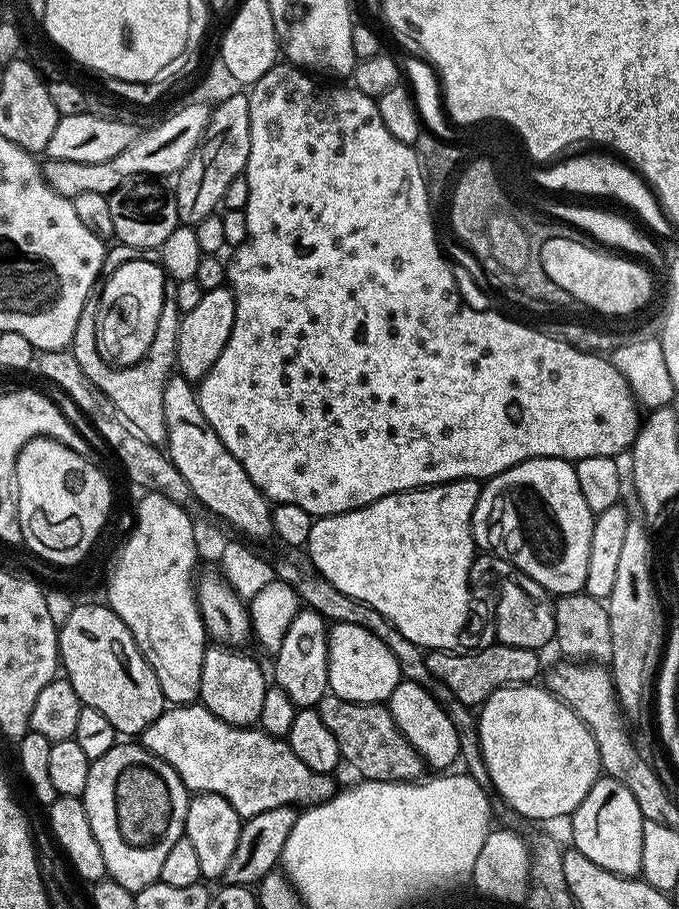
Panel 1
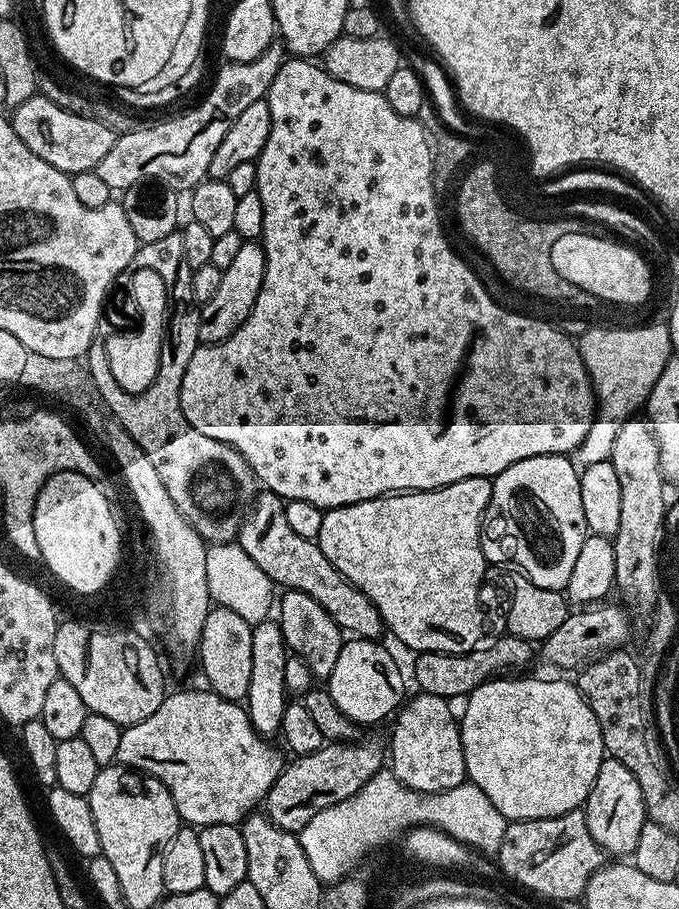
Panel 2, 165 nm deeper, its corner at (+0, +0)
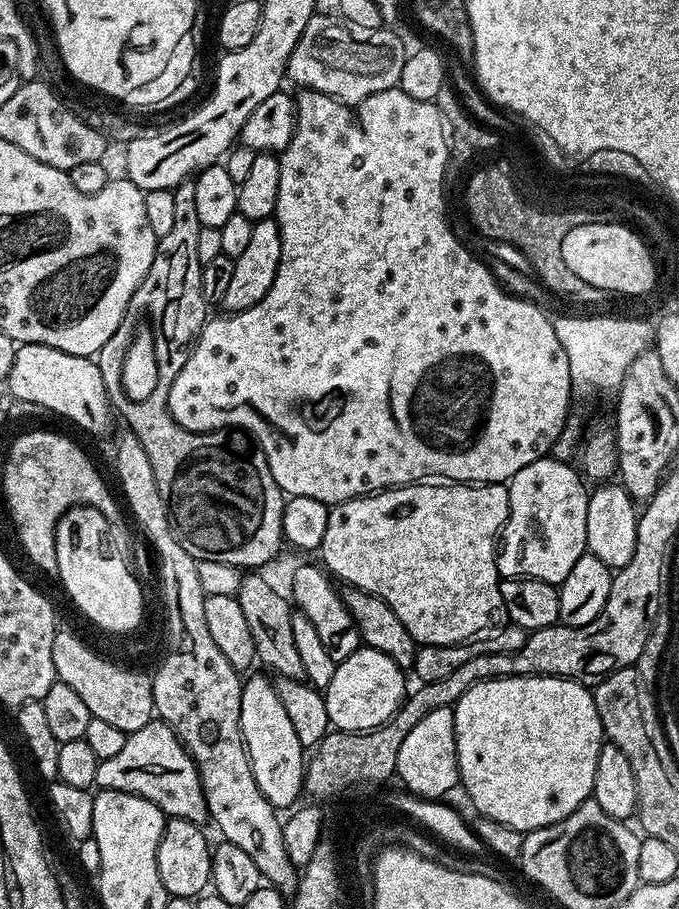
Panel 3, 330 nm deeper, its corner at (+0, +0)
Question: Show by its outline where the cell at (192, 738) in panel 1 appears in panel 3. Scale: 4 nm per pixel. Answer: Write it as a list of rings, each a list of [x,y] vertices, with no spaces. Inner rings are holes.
[[[153,718],[149,724],[142,726],[142,730],[129,732],[126,746],[122,746],[120,753],[114,754],[114,758],[101,760],[95,787],[138,794],[154,802],[154,806],[161,808],[168,818],[189,820],[199,825],[209,819],[196,763],[171,726],[159,718]]]

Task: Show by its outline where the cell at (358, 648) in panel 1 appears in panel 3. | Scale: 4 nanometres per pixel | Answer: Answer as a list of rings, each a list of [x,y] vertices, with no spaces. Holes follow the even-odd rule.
[[[361,646],[357,652],[350,654],[350,658],[337,663],[334,678],[330,678],[330,686],[323,689],[322,695],[326,702],[329,725],[342,732],[370,732],[374,728],[379,728],[399,710],[406,699],[404,676],[402,669],[390,658],[386,658],[386,654]]]

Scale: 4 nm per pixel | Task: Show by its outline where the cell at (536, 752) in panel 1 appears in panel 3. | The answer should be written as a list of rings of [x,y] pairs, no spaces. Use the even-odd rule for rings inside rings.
[[[507,676],[497,680],[478,682],[462,694],[462,698],[454,706],[456,717],[456,753],[458,754],[458,766],[460,767],[460,784],[468,795],[468,800],[480,811],[479,815],[485,820],[493,820],[499,824],[510,826],[520,833],[533,832],[535,828],[550,826],[566,814],[578,810],[583,800],[589,799],[594,786],[594,770],[598,766],[598,754],[601,744],[606,737],[602,730],[602,722],[598,718],[598,710],[594,706],[592,692],[577,680],[564,680],[561,676]]]

